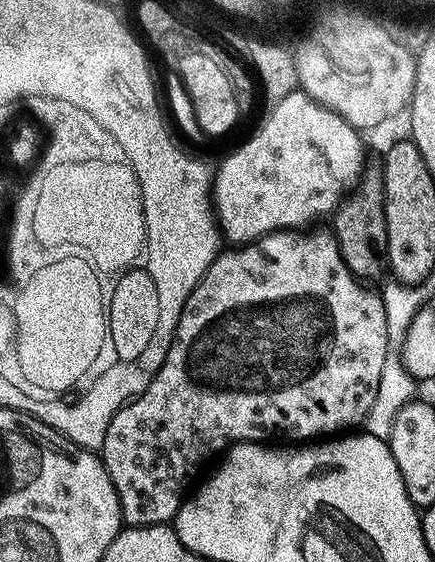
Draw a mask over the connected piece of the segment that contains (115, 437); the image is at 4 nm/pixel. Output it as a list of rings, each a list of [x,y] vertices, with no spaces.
[[[328,229],[316,230],[277,230],[274,234],[256,238],[254,242],[244,243],[240,248],[222,249],[191,292],[191,296],[185,298],[183,312],[173,334],[173,343],[170,344],[166,358],[162,360],[162,366],[141,394],[121,406],[119,412],[115,412],[111,424],[107,424],[107,436],[103,436],[103,444],[99,451],[101,463],[111,476],[111,484],[115,484],[115,492],[121,505],[121,520],[126,527],[163,526],[172,523],[190,489],[189,481],[197,474],[197,466],[203,465],[212,454],[220,455],[228,450],[235,442],[265,444],[270,440],[277,440],[273,438],[317,440],[322,436],[333,436],[338,432],[348,431],[345,430],[348,426],[360,427],[364,423],[369,409],[375,402],[384,361],[391,352],[387,319],[384,316],[384,300],[377,290],[373,291],[373,288],[362,284],[347,268],[337,247],[337,239],[332,233]]]

